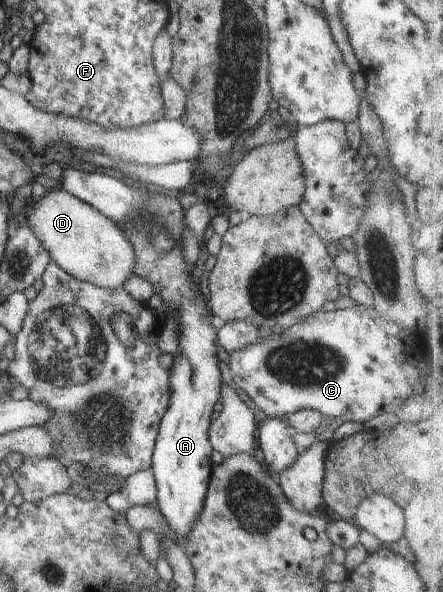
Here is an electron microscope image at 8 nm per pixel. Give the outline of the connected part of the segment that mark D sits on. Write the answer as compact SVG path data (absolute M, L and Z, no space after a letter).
M59 186L50 193L46 192L39 201L30 201L20 223L32 229L36 239L49 252L50 260L78 281L102 288L116 288L132 275L136 255L122 229Z

